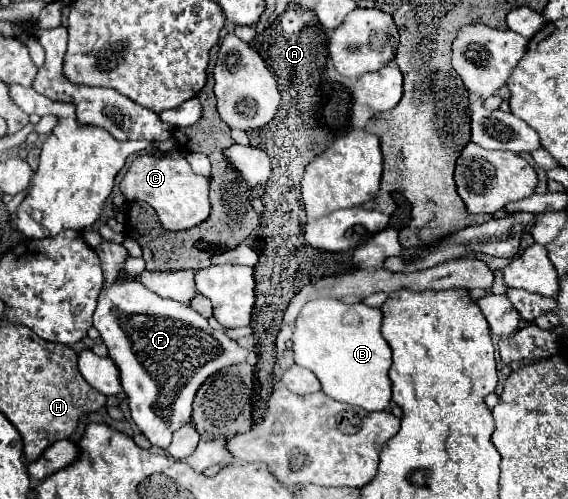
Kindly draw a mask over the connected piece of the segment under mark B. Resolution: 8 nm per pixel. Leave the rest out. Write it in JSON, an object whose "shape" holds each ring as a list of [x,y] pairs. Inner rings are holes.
{"shape":[[[330,297],[314,299],[302,307],[296,319],[292,335],[294,361],[318,377],[328,397],[366,411],[384,411],[392,399],[392,381],[388,377],[392,349],[382,337],[380,327],[380,309],[372,309],[364,303],[346,305]]]}

